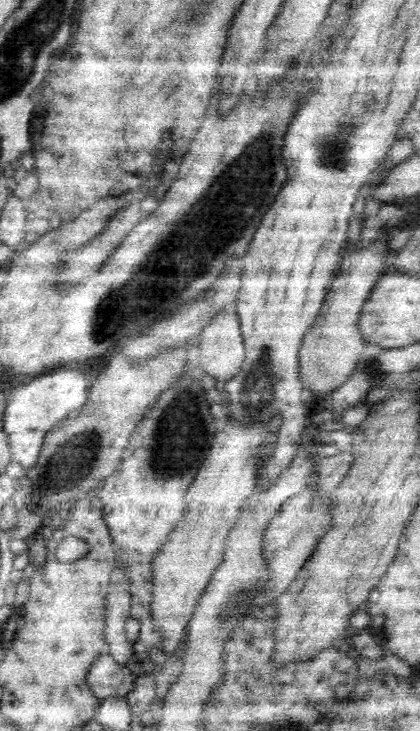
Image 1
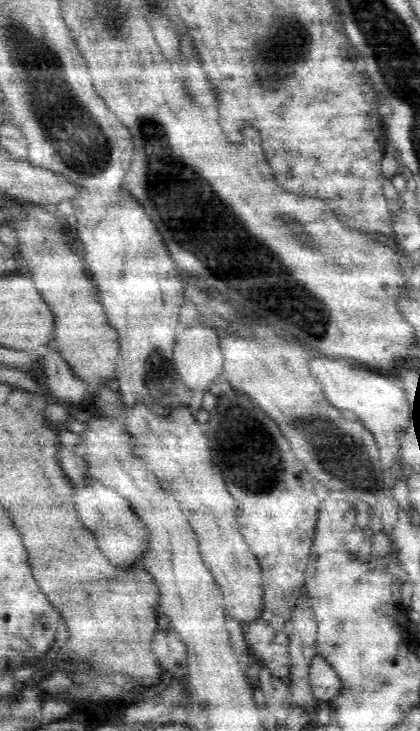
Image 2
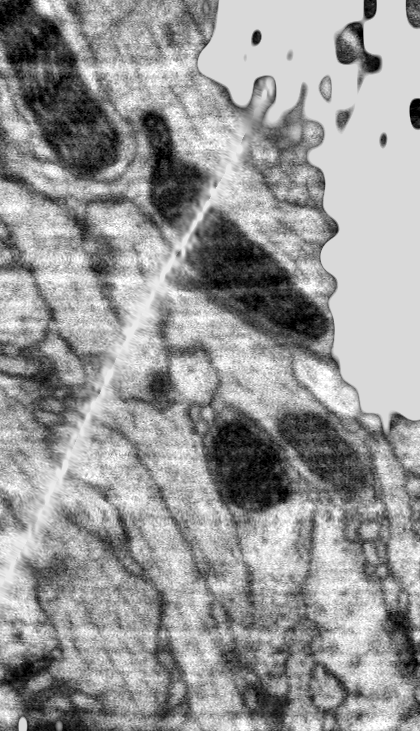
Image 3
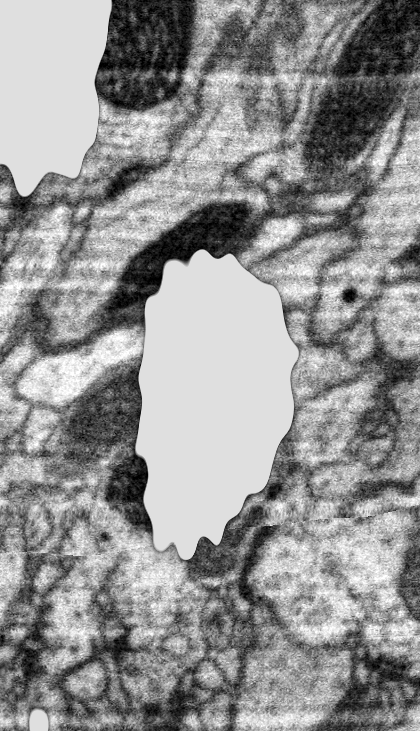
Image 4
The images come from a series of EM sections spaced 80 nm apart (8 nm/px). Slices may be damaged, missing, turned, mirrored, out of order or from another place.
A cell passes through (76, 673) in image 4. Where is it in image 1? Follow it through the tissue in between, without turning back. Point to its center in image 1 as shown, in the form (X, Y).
(106, 679)

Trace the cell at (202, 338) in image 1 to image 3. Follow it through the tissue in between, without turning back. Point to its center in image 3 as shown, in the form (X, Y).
(190, 372)

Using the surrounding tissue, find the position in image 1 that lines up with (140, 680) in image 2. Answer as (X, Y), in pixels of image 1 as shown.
(279, 680)

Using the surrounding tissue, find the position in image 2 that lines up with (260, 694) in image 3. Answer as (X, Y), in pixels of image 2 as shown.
(264, 687)

